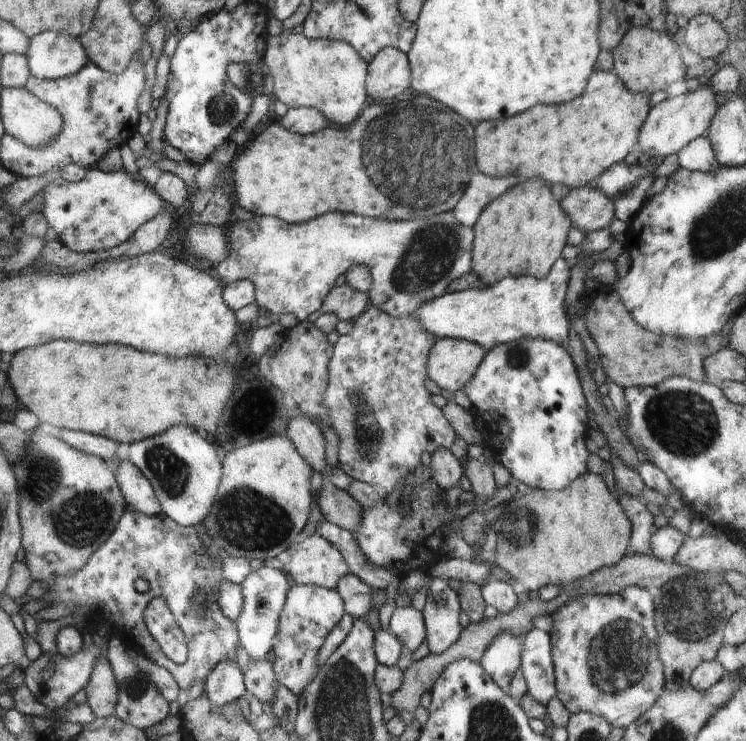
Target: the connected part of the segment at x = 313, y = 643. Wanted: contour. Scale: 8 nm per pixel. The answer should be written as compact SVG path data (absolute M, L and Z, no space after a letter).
M295 585L289 592L285 612L280 618L271 665L278 683L300 696L318 674L317 656L330 631L344 616L345 603L337 589L316 585Z

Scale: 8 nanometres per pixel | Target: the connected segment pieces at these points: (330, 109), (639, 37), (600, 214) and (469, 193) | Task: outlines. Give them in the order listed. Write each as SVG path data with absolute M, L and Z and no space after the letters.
M284 30L277 36L270 35L267 38L267 48L264 61L268 65L271 74L263 77L264 89L262 94L271 99L280 100L289 108L308 107L319 110L323 115L334 120L338 126L348 126L356 120L360 114L364 102L366 102L366 91L364 85L368 81L368 63L358 54L358 51L344 41L333 41L328 39L309 39L298 30Z
M633 26L620 45L614 49L615 72L625 83L625 87L631 93L648 93L663 91L674 82L685 81L688 67L682 61L681 43L669 35L649 29L648 27Z
M586 184L572 189L562 200L562 210L576 229L594 233L610 227L616 218L616 206L598 187Z
M478 171L478 174L474 174L474 180L469 182L464 196L450 213L457 216L458 222L472 227L488 202L492 202L494 198L498 198L516 184L518 184L518 176L490 178Z

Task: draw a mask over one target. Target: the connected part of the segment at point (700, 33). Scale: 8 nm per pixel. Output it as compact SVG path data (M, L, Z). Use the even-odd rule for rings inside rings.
M704 13L688 21L682 31L682 41L705 60L713 60L729 48L729 35L725 27Z

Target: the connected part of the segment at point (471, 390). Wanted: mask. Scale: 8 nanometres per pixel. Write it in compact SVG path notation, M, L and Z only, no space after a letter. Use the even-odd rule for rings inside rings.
M519 338L517 341L498 345L486 354L480 364L480 368L478 368L472 380L465 386L464 392L472 404L474 413L480 416L482 422L484 422L486 435L484 448L492 452L494 461L500 461L508 469L515 483L523 482L533 489L559 491L569 487L581 474L590 473L589 458L595 455L590 453L590 429L593 425L590 419L590 405L586 398L585 387L582 386L581 371L578 370L577 362L572 360L572 356L568 354L565 347L560 343L543 338Z

